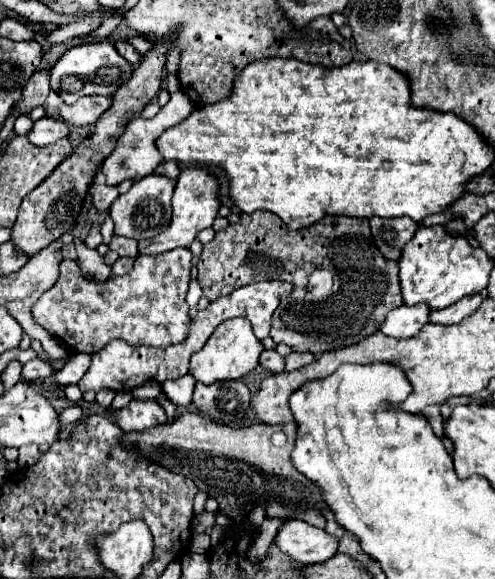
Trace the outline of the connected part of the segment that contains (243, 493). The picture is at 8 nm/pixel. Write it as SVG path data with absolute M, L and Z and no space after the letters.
M187 412L173 422L143 430L143 432L127 432L123 434L123 448L137 450L141 456L147 456L149 460L163 464L171 472L183 474L199 486L199 490L205 490L207 496L215 498L221 506L221 512L233 520L235 524L243 524L243 504L265 504L267 516L271 518L299 518L305 520L317 528L325 528L325 518L321 516L321 508L325 508L325 502L321 500L321 492L317 492L317 486L311 480L305 480L305 476L299 476L299 472L291 464L291 450L295 444L295 424L257 424L249 428L229 428L217 422L211 422L205 416Z

